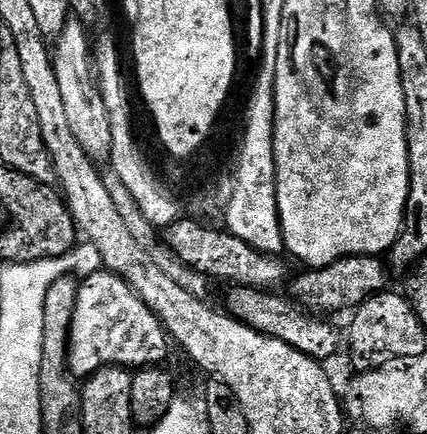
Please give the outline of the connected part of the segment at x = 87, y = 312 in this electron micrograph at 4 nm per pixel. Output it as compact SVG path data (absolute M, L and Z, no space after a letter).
M105 268L95 269L85 275L78 285L76 296L76 312L72 316L70 329L70 372L75 379L85 380L96 371L106 366L124 366L127 368L141 368L143 366L157 366L165 363L170 354L172 339L166 333L166 325L140 300L140 296L123 280L120 275L113 274Z

